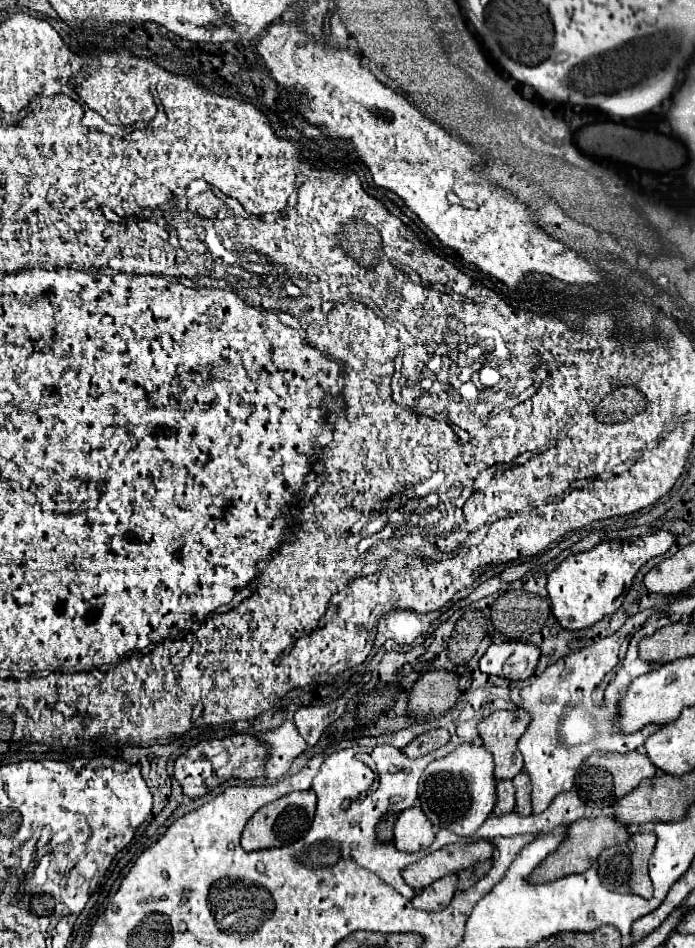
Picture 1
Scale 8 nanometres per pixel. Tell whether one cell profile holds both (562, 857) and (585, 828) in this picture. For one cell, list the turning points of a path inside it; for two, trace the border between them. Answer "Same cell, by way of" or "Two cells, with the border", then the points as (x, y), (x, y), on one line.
Same cell, by way of (575, 847)

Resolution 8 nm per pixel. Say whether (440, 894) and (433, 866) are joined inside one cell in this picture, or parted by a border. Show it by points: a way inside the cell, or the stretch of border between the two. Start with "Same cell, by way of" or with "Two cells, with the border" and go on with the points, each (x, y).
Two cells, with the border (416, 891), (424, 889), (424, 887), (429, 887), (434, 881), (437, 881), (438, 879), (445, 877), (446, 875), (452, 873), (458, 874)

